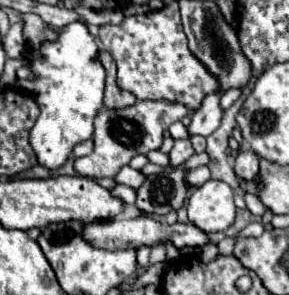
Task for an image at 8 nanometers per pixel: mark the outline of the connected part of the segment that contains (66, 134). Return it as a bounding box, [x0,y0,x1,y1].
[16,21,104,169]

